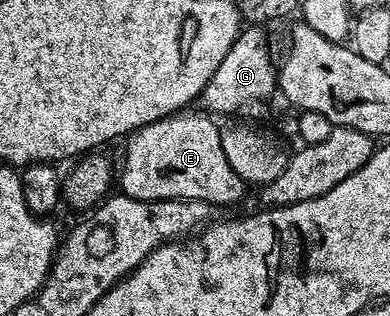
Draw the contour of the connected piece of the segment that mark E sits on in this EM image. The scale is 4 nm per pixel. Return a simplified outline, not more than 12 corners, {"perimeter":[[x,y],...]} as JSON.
{"perimeter":[[206,113],[126,139],[117,186],[137,200],[212,207],[245,183]]}

